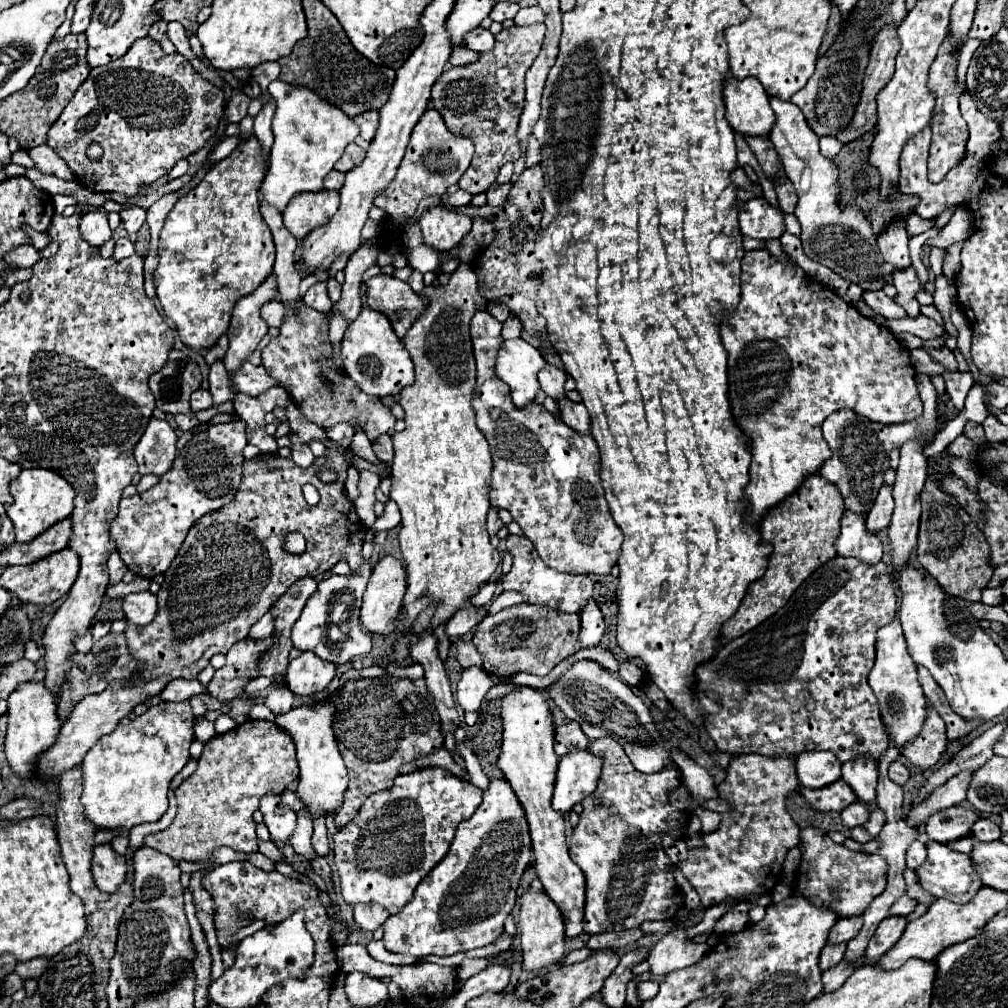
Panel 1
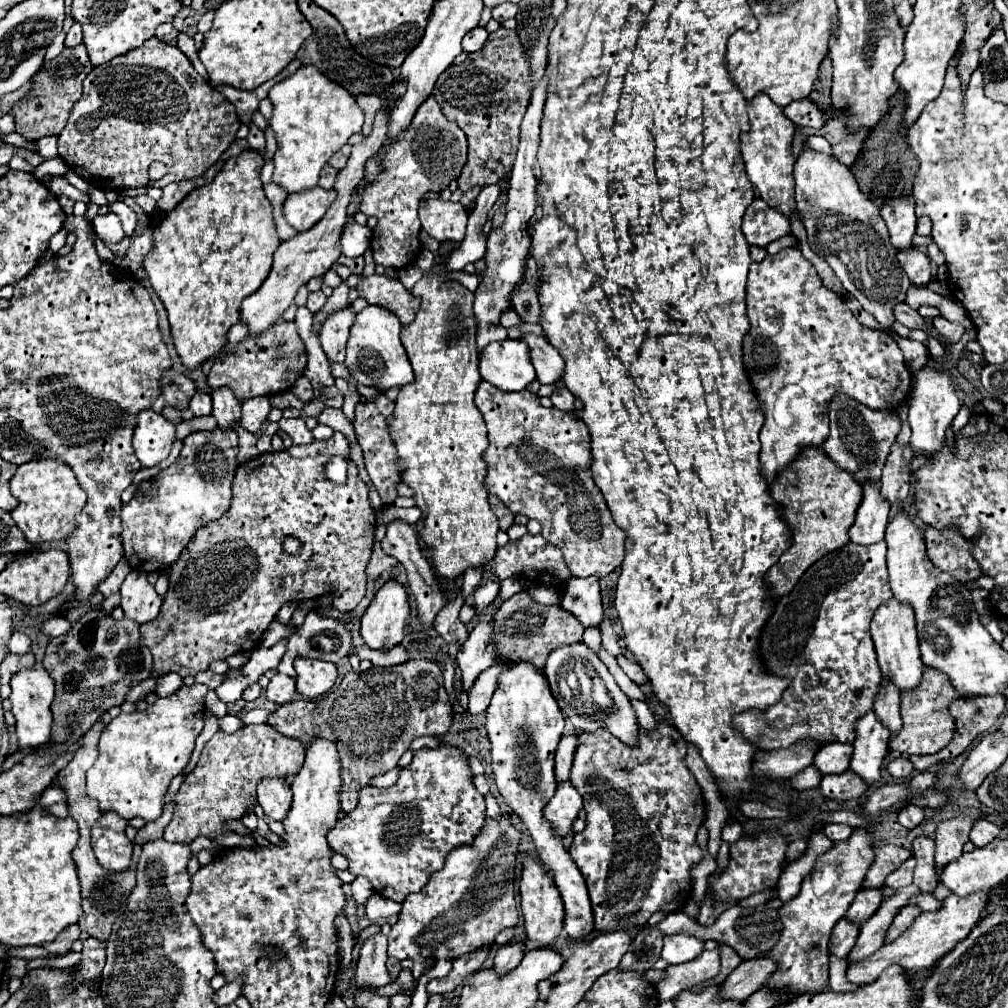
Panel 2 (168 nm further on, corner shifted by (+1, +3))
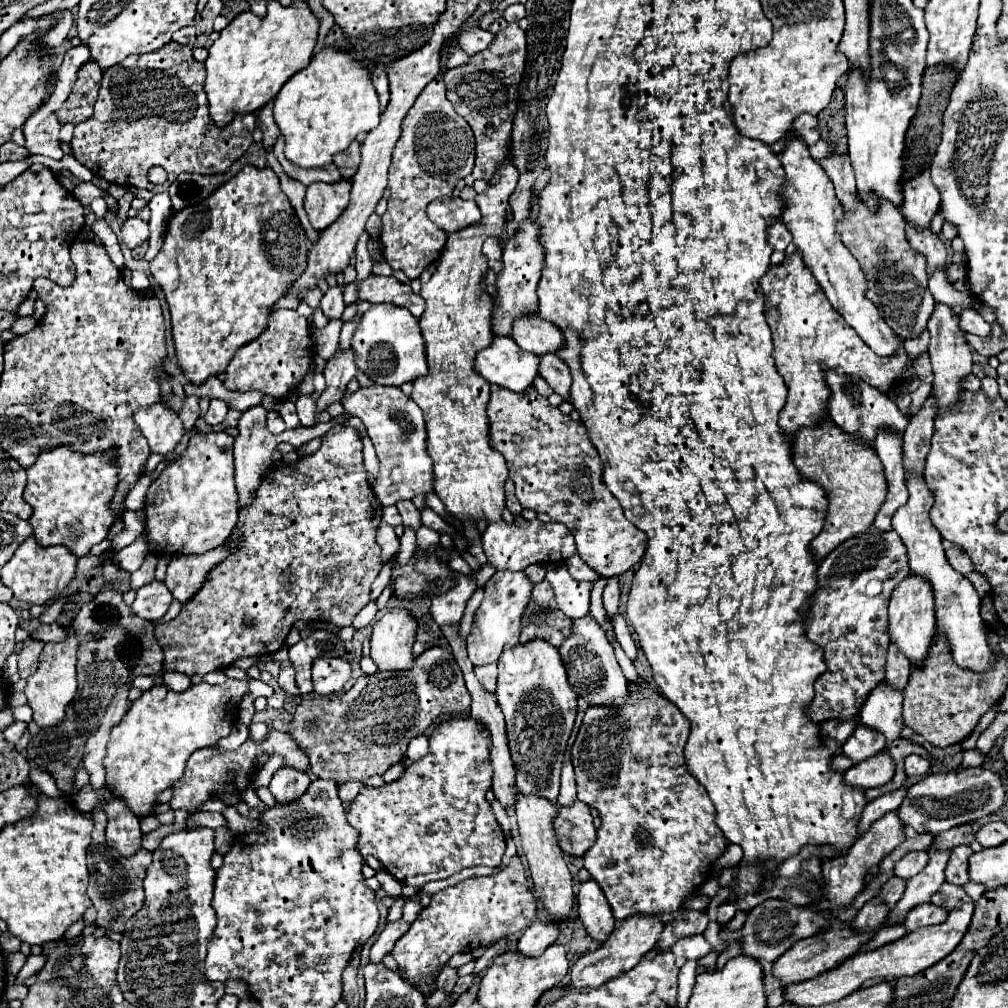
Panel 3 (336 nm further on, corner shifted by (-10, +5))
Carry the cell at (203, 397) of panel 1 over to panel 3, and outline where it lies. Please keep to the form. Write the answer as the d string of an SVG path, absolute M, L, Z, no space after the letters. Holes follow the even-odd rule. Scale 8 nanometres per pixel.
M210 400L210 408L204 414L204 420L206 420L206 424L220 424L220 422L226 420L226 414L228 414L226 402L222 402L222 400Z

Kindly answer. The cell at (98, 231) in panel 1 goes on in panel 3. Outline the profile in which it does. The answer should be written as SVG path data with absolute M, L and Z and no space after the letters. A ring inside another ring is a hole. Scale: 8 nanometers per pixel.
M128 218L128 220L122 224L120 238L122 238L122 242L124 242L128 248L140 246L144 240L148 240L148 236L150 236L148 222L144 222L144 220L140 220L140 218Z

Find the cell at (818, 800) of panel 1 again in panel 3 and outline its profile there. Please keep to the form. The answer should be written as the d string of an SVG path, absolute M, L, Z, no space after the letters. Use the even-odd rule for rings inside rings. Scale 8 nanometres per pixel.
M872 756L860 764L854 764L844 772L844 782L854 788L878 788L892 780L894 762L890 756Z

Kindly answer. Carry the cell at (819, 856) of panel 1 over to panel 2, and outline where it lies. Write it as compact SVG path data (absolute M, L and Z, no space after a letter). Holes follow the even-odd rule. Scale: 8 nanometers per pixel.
M887 844L887 846L881 846L875 850L875 860L865 876L865 882L863 886L869 886L869 888L881 888L885 878L897 870L907 858L911 858L911 850L903 848L903 846L893 846L893 844Z

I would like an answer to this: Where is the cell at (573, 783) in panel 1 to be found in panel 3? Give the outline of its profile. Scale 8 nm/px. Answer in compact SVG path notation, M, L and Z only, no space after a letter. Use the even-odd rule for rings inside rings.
M576 800L576 804L568 808L560 808L554 820L554 832L564 852L582 856L596 840L596 828L592 824L590 806Z

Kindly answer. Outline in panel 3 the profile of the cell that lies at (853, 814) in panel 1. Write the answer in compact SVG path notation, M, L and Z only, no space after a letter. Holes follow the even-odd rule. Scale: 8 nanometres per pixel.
M970 768L958 772L940 772L928 774L924 780L908 786L908 794L896 810L900 820L912 826L916 832L932 832L934 836L966 822L972 822L980 816L988 816L998 810L1006 800L1006 790L1000 784L1000 776L992 770Z

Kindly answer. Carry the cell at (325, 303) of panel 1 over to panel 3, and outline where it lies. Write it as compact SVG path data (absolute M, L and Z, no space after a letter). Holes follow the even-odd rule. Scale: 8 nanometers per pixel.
M330 288L320 302L320 308L328 318L340 318L344 312L344 306L346 304L342 300L342 288Z

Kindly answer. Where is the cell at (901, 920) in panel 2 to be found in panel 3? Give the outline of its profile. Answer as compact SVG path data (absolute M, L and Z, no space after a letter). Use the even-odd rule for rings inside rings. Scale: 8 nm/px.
M920 904L916 908L912 908L904 920L904 926L908 932L914 932L918 928L924 928L924 926L932 926L932 924L940 924L944 922L948 916L948 910L940 908L940 906L934 906L934 904Z

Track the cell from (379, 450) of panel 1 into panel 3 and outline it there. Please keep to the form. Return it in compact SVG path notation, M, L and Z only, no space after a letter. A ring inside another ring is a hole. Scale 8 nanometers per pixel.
M370 386L368 390L344 392L342 394L344 412L358 416L368 436L376 448L380 460L380 474L374 486L374 494L382 506L396 504L396 500L414 498L432 490L432 460L426 454L426 432L422 410L414 404L412 398L404 396L396 386Z

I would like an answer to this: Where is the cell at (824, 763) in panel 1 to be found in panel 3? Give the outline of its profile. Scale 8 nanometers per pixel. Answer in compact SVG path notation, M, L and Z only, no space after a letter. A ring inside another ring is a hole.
M860 724L860 728L856 728L854 734L844 742L842 754L858 764L870 756L876 756L876 752L880 752L880 744L884 744L884 740L880 740L876 732L868 732L868 728Z

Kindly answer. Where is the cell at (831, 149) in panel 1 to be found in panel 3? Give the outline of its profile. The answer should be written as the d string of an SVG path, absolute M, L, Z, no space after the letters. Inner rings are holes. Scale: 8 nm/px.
M818 140L814 146L810 146L810 154L814 160L822 160L824 156L830 154L830 150L832 150L832 146L826 140Z

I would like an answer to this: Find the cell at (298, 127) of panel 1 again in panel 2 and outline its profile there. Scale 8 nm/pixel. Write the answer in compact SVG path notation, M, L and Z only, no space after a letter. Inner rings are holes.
M301 66L293 76L277 82L269 90L269 100L273 104L269 126L277 138L273 182L283 186L289 194L317 186L319 172L329 158L341 150L353 134L361 132L363 110L343 86L329 82L317 66Z

